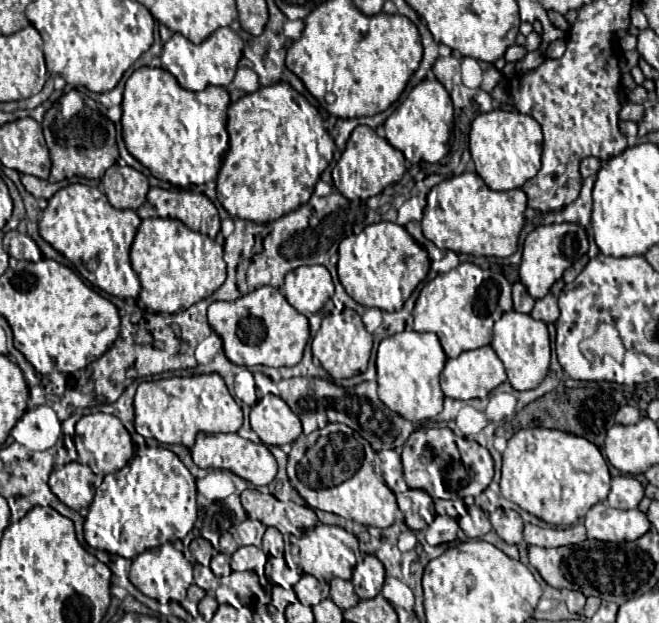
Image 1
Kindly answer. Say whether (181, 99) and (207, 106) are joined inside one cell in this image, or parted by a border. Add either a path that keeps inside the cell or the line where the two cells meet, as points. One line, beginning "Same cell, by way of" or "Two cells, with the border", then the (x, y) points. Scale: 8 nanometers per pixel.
Same cell, by way of (204, 109)

